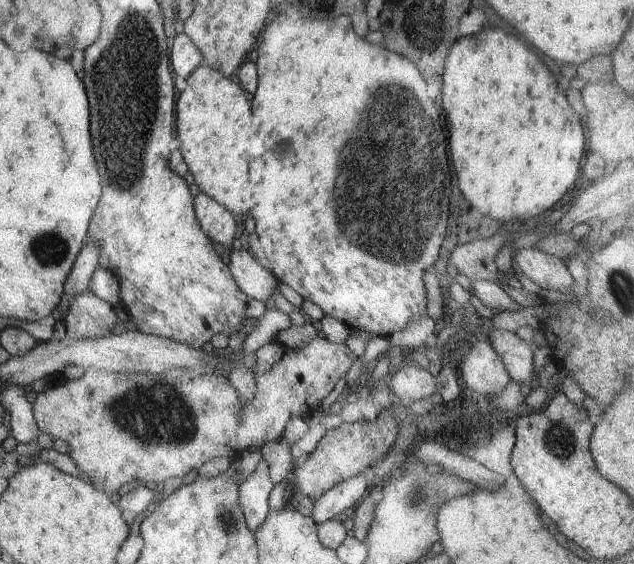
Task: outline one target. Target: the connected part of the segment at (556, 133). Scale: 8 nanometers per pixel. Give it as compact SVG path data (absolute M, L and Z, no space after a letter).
M500 27L460 37L446 57L442 83L450 159L456 167L464 197L482 215L501 222L536 217L554 207L566 191L573 188L574 182L583 178L580 159L584 155L586 136L580 117L566 101L556 79L552 81L548 67L524 39Z

